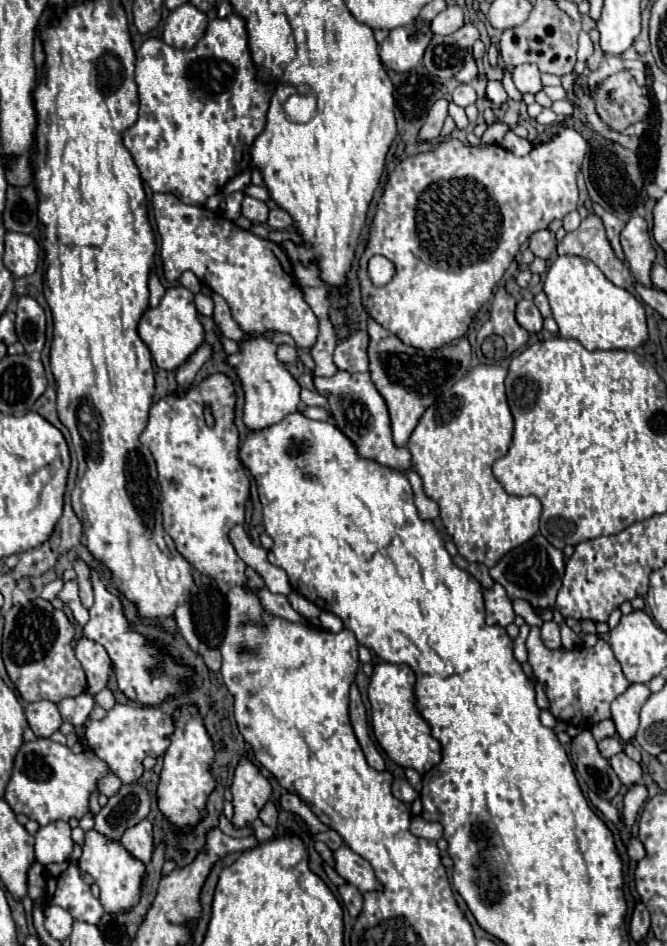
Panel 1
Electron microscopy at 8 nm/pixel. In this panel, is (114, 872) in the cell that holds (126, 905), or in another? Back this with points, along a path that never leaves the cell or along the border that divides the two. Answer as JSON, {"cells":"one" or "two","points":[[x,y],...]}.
{"cells":"one","points":[[113,898]]}

